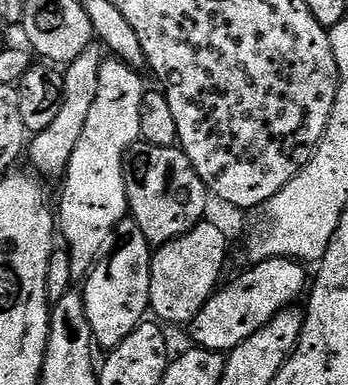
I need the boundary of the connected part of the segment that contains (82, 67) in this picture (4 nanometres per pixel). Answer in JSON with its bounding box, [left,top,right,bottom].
[29,44,105,180]

